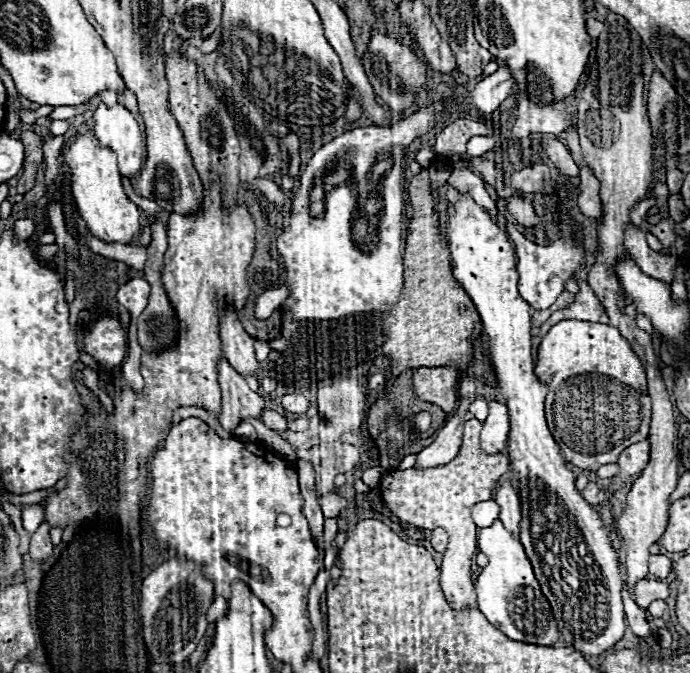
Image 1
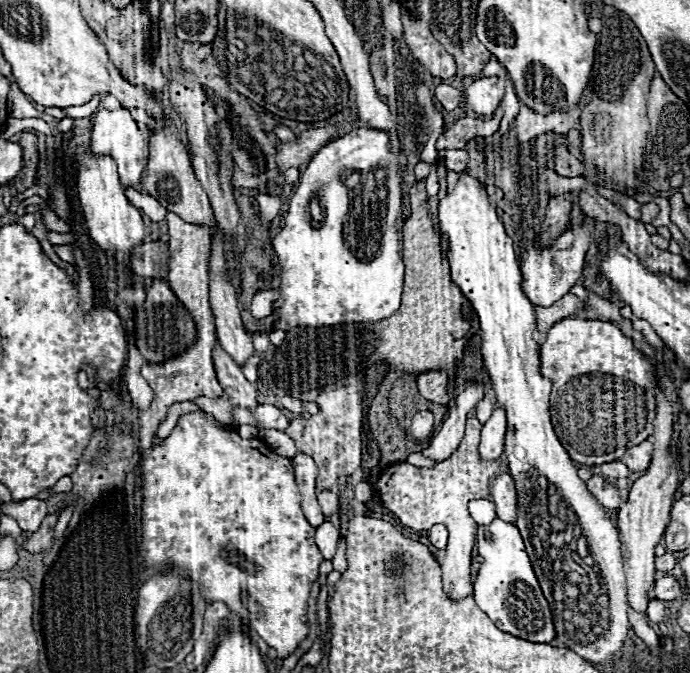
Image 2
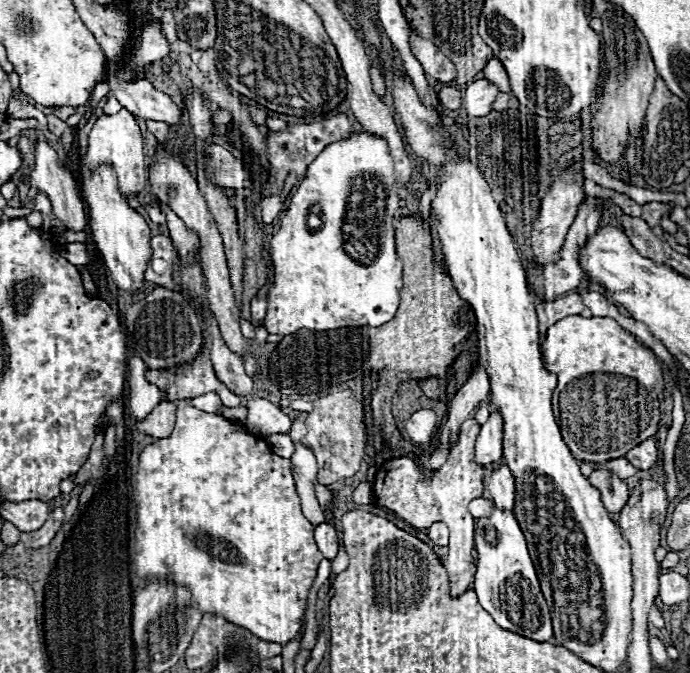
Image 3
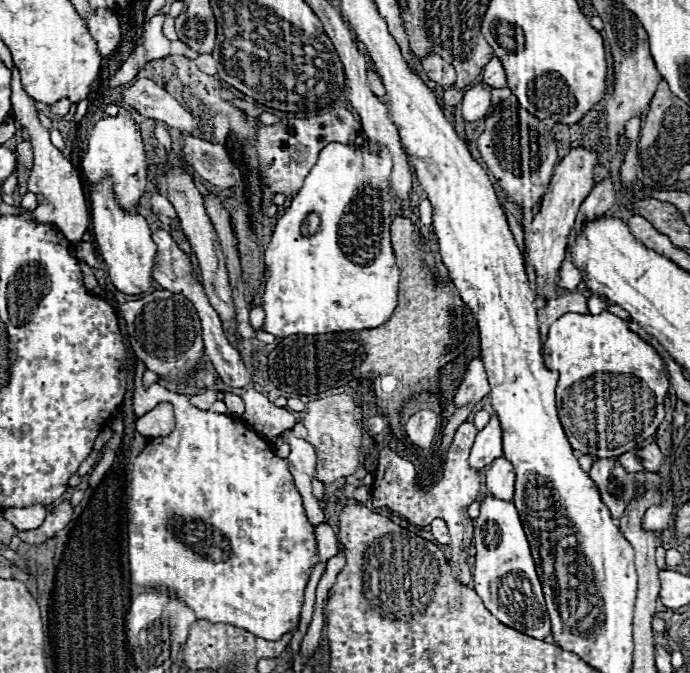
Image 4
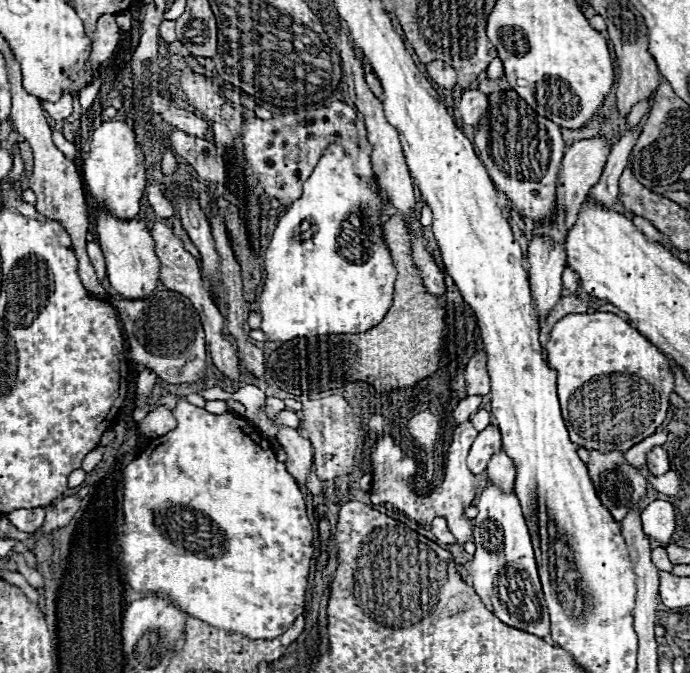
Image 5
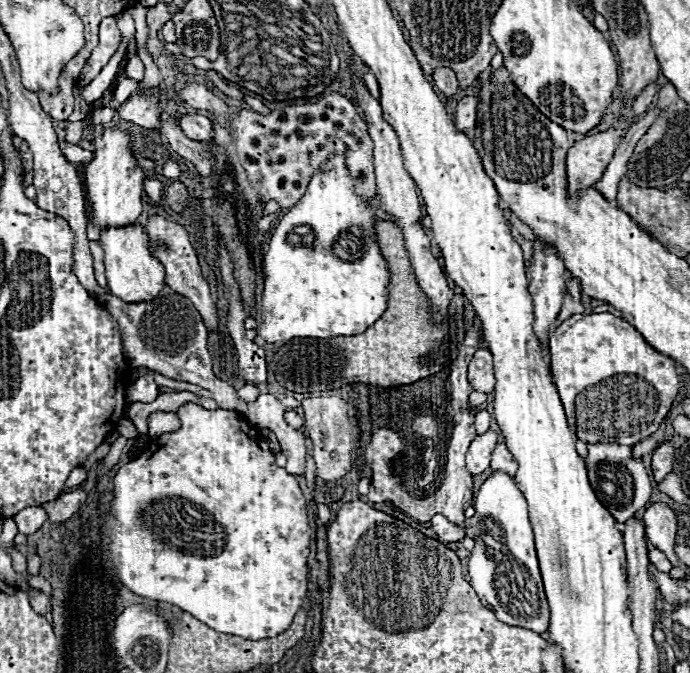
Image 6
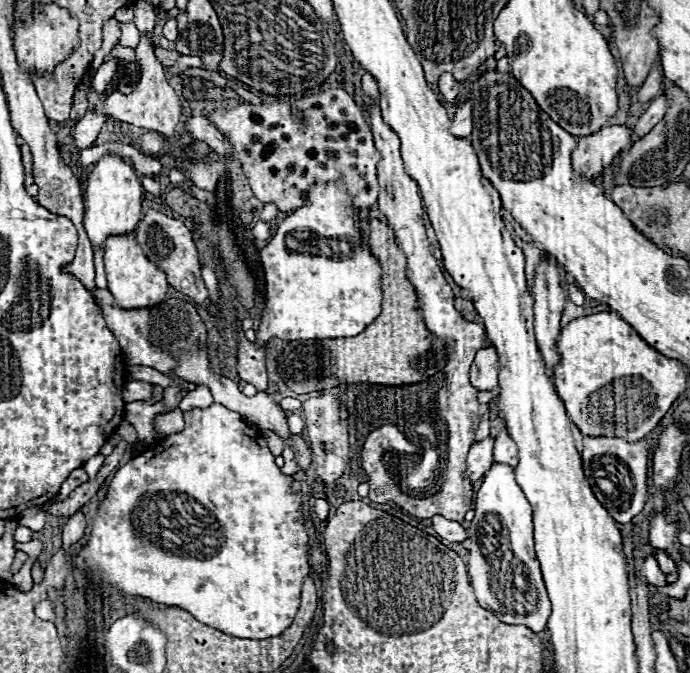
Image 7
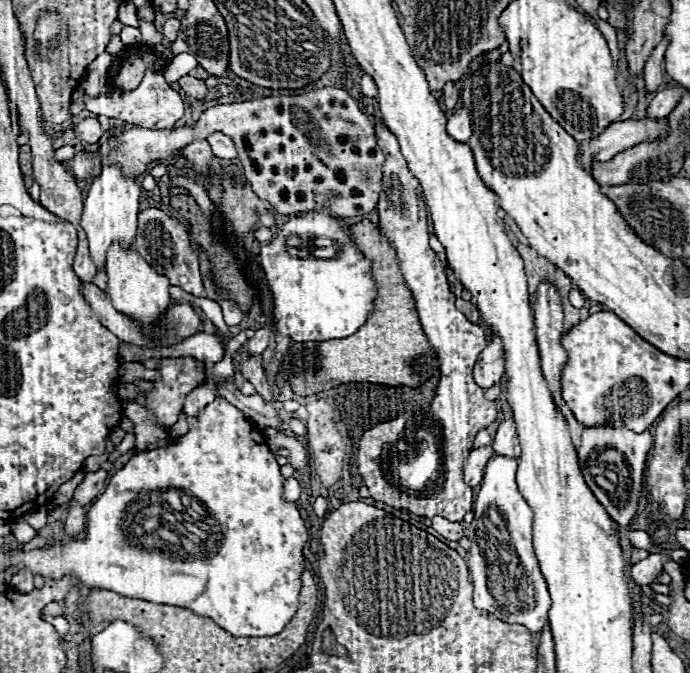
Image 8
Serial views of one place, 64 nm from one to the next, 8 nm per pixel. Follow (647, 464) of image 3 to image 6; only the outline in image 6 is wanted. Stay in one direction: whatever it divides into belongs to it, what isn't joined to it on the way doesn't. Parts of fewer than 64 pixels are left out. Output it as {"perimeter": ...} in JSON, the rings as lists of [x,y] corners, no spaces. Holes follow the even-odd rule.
{"perimeter":[[[662,442],[652,454],[652,472],[656,482],[660,482],[666,474],[672,472],[672,460],[674,460],[674,448],[668,442]]]}

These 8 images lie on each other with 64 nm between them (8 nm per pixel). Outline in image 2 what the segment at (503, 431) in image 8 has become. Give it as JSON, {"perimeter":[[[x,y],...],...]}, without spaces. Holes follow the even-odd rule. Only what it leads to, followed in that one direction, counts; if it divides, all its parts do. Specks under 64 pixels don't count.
{"perimeter":[[[504,472],[492,480],[490,496],[492,496],[492,502],[496,504],[498,518],[514,524],[514,520],[516,520],[516,488],[514,488],[514,480],[510,478],[510,474]]]}

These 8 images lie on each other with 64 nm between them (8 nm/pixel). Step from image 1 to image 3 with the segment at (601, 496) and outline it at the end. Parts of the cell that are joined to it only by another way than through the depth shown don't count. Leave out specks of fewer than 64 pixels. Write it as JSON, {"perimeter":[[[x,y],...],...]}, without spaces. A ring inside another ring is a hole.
{"perimeter":[[[594,470],[588,480],[594,488],[600,490],[604,508],[608,512],[620,512],[624,508],[630,496],[630,490],[618,476],[612,476],[608,470]]]}

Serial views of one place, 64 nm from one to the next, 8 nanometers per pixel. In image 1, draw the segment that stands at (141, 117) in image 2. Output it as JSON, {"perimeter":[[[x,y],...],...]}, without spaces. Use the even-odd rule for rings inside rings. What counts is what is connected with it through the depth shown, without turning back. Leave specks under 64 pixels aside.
{"perimeter":[[[125,89],[124,91],[118,93],[117,98],[118,102],[124,105],[132,113],[140,115],[136,97],[131,91]]]}

